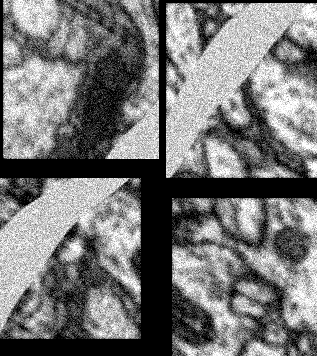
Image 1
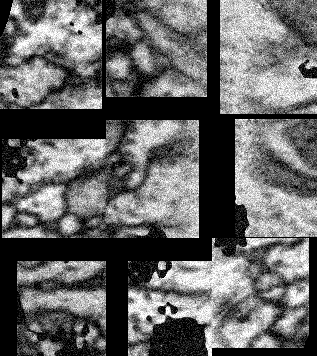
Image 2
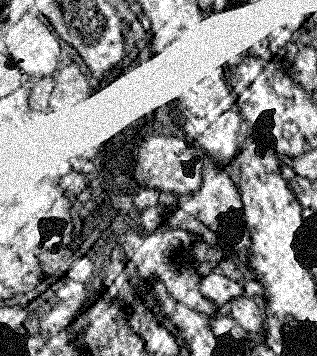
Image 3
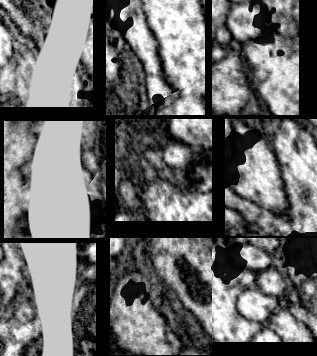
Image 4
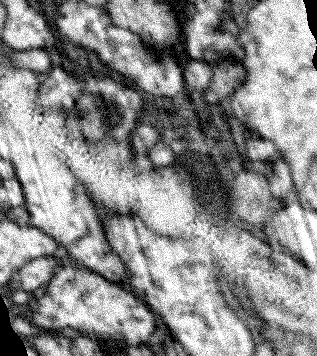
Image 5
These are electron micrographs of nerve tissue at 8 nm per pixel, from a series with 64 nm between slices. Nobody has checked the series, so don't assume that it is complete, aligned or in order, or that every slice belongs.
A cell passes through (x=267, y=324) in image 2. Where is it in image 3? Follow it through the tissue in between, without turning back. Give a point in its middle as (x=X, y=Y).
(x=306, y=70)

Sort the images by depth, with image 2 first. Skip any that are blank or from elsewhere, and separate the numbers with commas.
2, 5, 3, 4, 1

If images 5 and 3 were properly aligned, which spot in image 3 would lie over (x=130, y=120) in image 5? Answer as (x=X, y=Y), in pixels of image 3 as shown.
(x=161, y=241)

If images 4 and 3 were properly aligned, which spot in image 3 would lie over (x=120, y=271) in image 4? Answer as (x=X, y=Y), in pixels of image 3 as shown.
(x=91, y=299)

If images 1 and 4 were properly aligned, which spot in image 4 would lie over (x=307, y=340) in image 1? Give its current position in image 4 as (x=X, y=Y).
(x=306, y=286)

